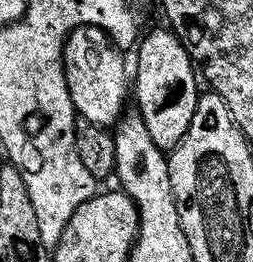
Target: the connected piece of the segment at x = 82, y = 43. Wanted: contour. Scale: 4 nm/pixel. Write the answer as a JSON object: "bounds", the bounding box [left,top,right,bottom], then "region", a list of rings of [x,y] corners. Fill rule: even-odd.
{"bounds":[63,27,129,129],"region":[[[100,27],[73,29],[63,46],[63,72],[78,118],[87,119],[104,129],[118,123],[129,103],[129,67],[123,64],[118,50],[120,48],[107,38],[106,31]]]}

